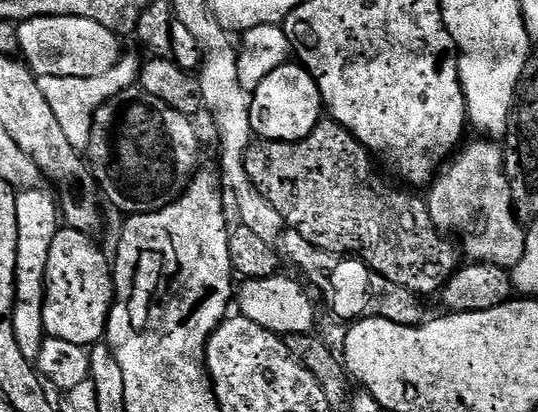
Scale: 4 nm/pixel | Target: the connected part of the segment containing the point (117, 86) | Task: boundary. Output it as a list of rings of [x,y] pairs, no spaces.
[[[124,54],[121,55],[120,61],[114,67],[106,70],[106,74],[98,74],[94,78],[39,77],[42,95],[45,96],[50,111],[58,117],[58,123],[61,124],[70,146],[74,146],[77,150],[87,149],[92,133],[94,114],[110,98],[114,98],[119,92],[133,87],[139,81],[141,67],[141,57]]]

